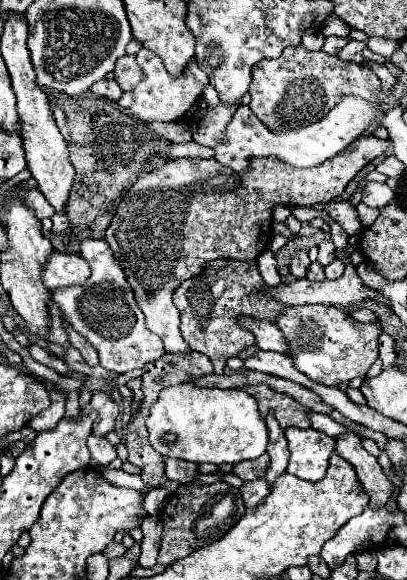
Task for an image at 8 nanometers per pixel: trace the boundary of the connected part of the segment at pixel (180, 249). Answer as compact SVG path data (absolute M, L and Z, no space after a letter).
M360 136L360 138L356 138L346 150L342 150L342 154L336 154L334 158L328 158L324 164L314 166L314 168L294 168L294 166L286 166L284 162L280 162L280 160L276 160L276 158L252 158L252 160L250 160L250 166L248 166L248 172L242 172L242 174L240 174L240 172L230 170L228 166L222 166L222 164L216 162L214 158L210 158L210 160L202 160L202 158L178 158L178 160L166 162L162 168L156 168L156 170L152 170L152 172L146 172L146 174L138 176L138 180L132 184L132 188L130 188L130 190L126 192L126 196L122 198L122 202L120 202L120 206L118 206L118 210L116 210L116 214L114 214L114 218L112 218L112 222L110 222L110 226L106 228L106 236L104 236L104 238L106 238L108 246L110 246L112 252L114 252L114 258L122 264L122 270L124 270L124 274L126 274L126 280L130 282L130 286L132 286L132 290L134 290L134 298L136 298L140 310L142 310L144 316L146 316L146 326L148 326L154 334L158 334L158 336L162 338L166 352L178 352L178 354L182 354L182 352L188 352L188 350L190 350L188 344L184 342L184 338L180 336L180 330L178 330L178 326L180 326L180 314L178 314L178 308L176 308L174 302L172 302L172 292L178 288L178 284L182 284L182 280L200 274L206 262L212 262L212 260L218 260L218 258L254 260L254 258L260 256L260 254L268 248L268 244L270 244L270 238L272 238L272 208L274 208L274 206L278 206L278 204L284 204L284 206L312 206L312 204L316 204L316 202L330 202L330 200L338 198L338 196L344 192L346 184L348 184L368 162L372 162L376 156L384 154L388 148L390 148L390 142L388 142L388 140L378 140L378 138L374 138L374 136Z

